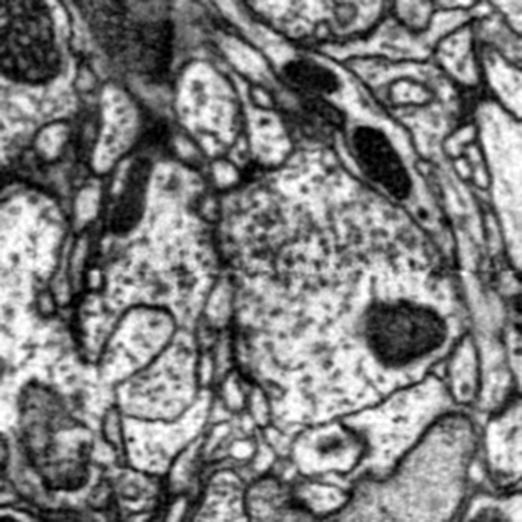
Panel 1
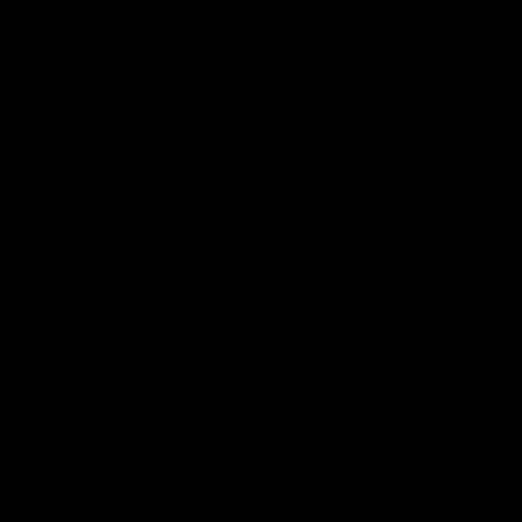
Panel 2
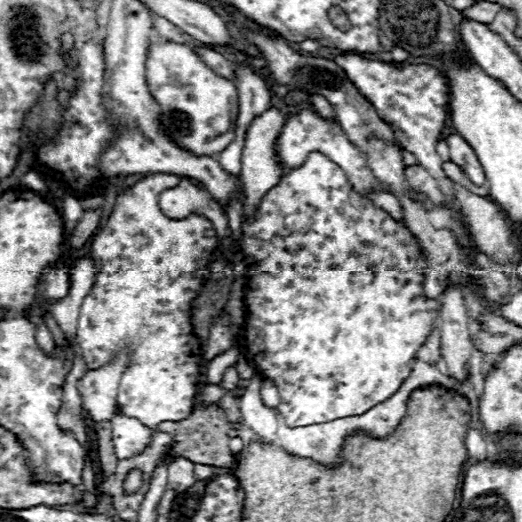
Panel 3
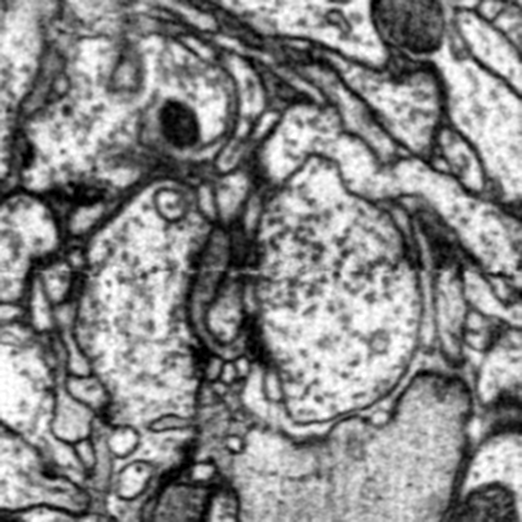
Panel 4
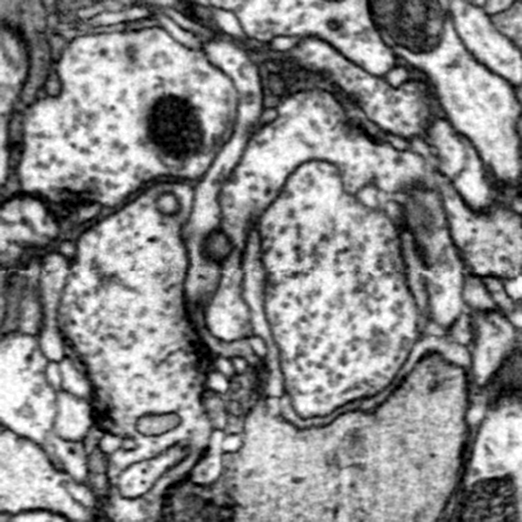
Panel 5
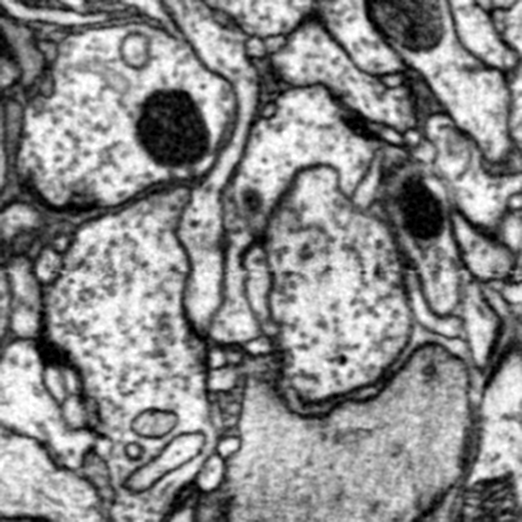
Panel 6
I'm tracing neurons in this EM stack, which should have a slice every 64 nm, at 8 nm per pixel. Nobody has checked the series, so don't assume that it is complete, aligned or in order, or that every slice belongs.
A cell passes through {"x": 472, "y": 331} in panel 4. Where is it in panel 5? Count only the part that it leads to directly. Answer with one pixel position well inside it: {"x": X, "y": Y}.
{"x": 461, "y": 332}

